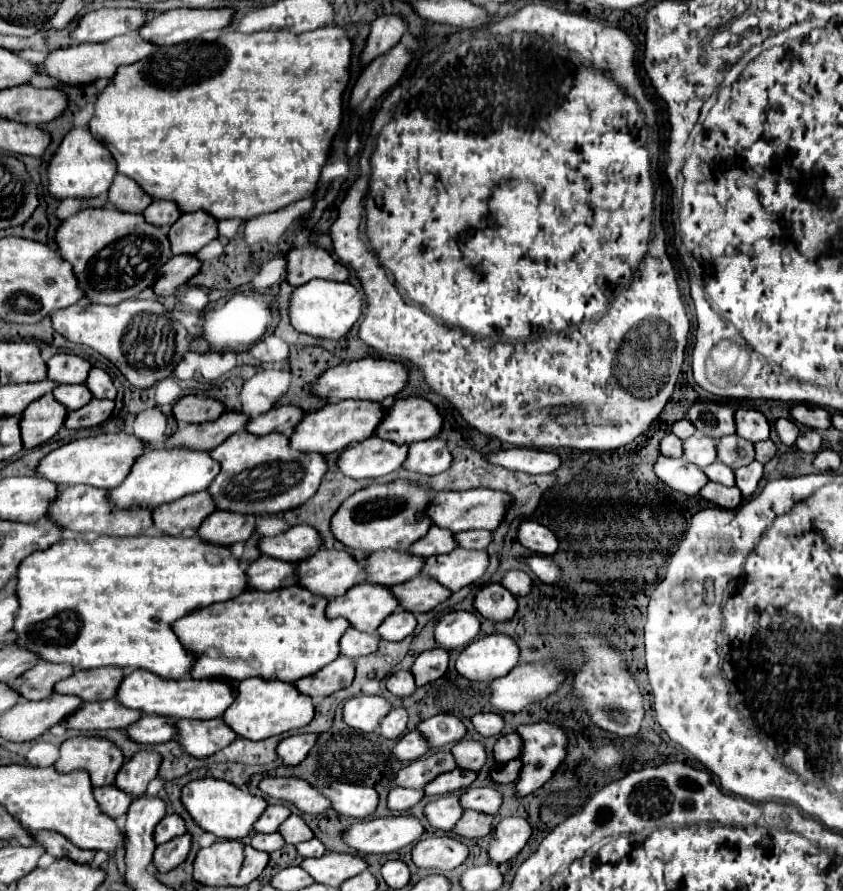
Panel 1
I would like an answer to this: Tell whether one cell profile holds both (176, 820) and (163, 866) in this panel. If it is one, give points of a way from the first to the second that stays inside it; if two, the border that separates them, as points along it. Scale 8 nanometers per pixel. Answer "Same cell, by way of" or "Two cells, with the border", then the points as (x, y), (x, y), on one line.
Two cells, with the border (157, 846), (167, 844), (168, 841), (171, 841), (179, 836), (184, 836), (187, 832)

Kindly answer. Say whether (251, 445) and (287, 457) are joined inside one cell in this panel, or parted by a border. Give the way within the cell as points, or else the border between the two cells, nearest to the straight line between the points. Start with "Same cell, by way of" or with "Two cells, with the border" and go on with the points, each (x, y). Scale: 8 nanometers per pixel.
Same cell, by way of (267, 449)

